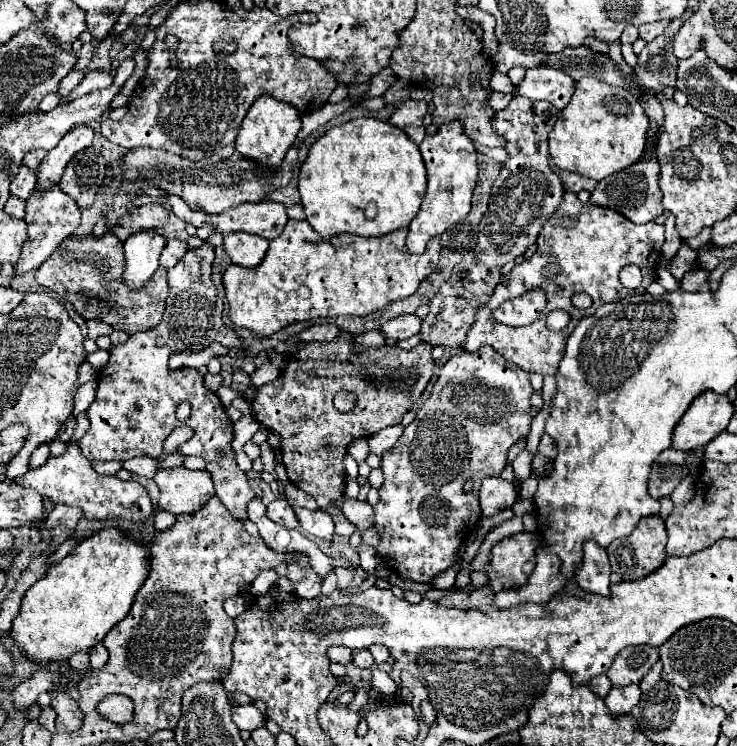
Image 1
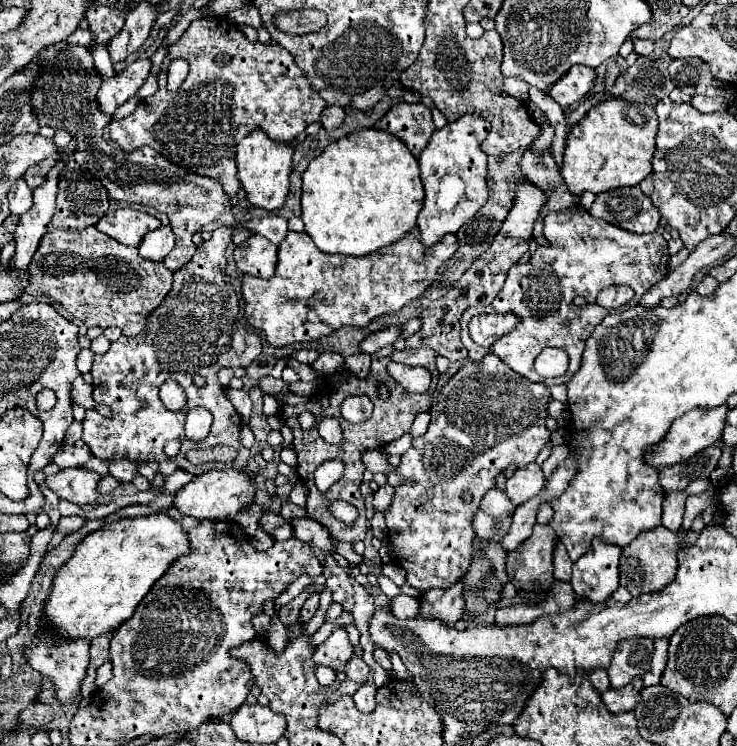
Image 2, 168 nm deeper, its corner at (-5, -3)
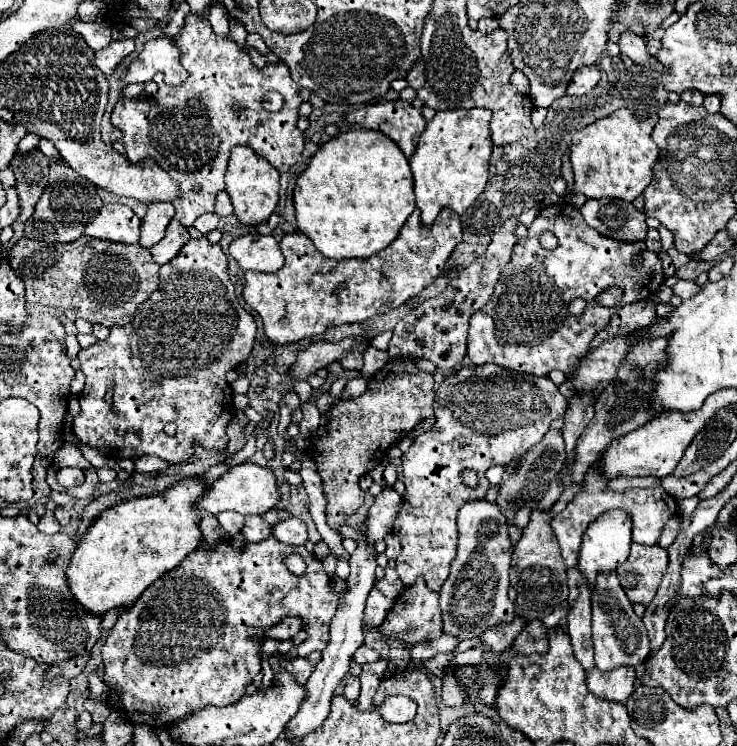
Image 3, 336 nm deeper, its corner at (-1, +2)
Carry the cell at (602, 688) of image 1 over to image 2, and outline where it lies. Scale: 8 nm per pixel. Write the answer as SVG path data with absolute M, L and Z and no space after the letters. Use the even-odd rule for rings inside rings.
M597 669L597 671L591 671L589 673L589 681L593 683L593 687L599 691L599 693L603 693L603 691L607 691L611 685L609 685L609 677L607 677L607 671L605 669Z

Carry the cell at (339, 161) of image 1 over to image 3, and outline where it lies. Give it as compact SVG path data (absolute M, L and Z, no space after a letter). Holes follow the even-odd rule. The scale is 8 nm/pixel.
M351 128L323 144L311 158L305 172L299 174L293 188L293 206L297 228L327 258L369 258L387 248L399 234L405 220L415 210L413 176L403 152L377 130Z

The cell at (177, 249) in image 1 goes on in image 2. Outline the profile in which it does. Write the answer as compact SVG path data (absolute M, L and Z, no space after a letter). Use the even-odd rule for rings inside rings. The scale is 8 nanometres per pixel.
M61 41L51 45L49 49L43 49L39 53L39 61L43 65L43 73L35 81L35 89L31 93L33 111L39 125L71 131L77 139L75 161L91 171L97 179L101 179L113 199L143 203L169 217L175 233L175 247L163 263L171 271L181 269L195 255L197 247L192 240L193 235L207 223L215 221L219 215L233 211L231 197L223 193L223 185L217 179L191 173L171 163L151 147L141 147L133 153L125 153L121 149L117 151L115 147L111 147L101 137L103 127L109 123L109 115L101 113L95 101L95 95L101 87L101 77L97 75L93 57L85 47Z

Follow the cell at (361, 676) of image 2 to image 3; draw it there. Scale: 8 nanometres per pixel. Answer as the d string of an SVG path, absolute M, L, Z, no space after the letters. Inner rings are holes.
M349 676L347 682L345 682L345 688L343 688L343 696L349 700L349 702L357 702L359 698L359 678L357 676Z

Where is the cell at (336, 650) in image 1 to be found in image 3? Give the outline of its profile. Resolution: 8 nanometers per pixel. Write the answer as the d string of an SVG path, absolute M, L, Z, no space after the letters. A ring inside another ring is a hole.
M267 538L267 540L259 542L259 544L245 544L245 548L233 548L229 542L219 544L213 552L203 550L203 548L197 548L177 568L173 568L171 572L167 572L165 576L161 576L157 582L153 582L139 596L139 600L129 610L125 610L125 614L119 616L119 620L111 628L111 634L109 634L109 638L107 638L107 642L105 642L105 646L103 646L101 652L103 652L103 664L105 664L105 682L121 688L121 704L123 704L123 710L127 712L127 716L129 716L129 720L133 724L147 724L151 728L167 728L169 724L173 724L179 718L185 718L193 710L199 710L199 708L205 708L205 706L229 706L229 704L237 702L245 694L245 688L253 682L255 674L261 670L261 644L255 642L253 636L263 638L265 636L265 630L269 630L273 624L281 622L285 616L297 616L297 618L301 618L303 630L307 632L305 642L299 646L299 656L301 658L307 658L313 650L323 650L325 648L325 644L329 642L329 620L331 620L331 616L333 616L333 612L337 608L339 598L333 592L329 574L323 570L321 562L317 558L313 558L311 552L305 550L307 572L303 576L295 576L295 574L291 574L285 568L283 558L287 554L291 554L293 550L295 550L293 546L287 546L287 544L283 544L283 542L275 540L275 538Z

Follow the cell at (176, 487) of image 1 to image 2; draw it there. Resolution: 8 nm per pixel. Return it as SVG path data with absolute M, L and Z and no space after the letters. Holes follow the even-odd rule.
M213 469L203 475L197 475L193 481L189 481L185 487L181 487L175 493L173 505L181 515L189 515L195 519L223 519L223 521L233 521L235 515L249 507L253 503L253 493L255 493L255 483L253 483L253 473L251 471L237 471L237 469Z

